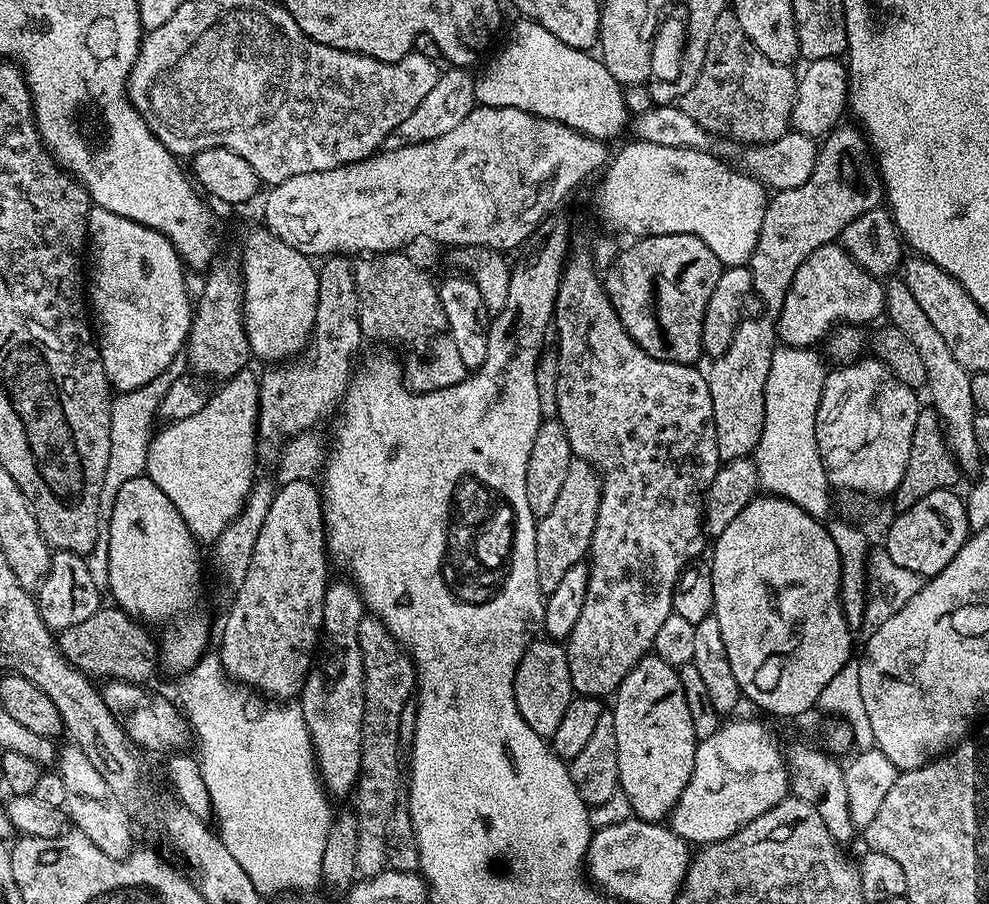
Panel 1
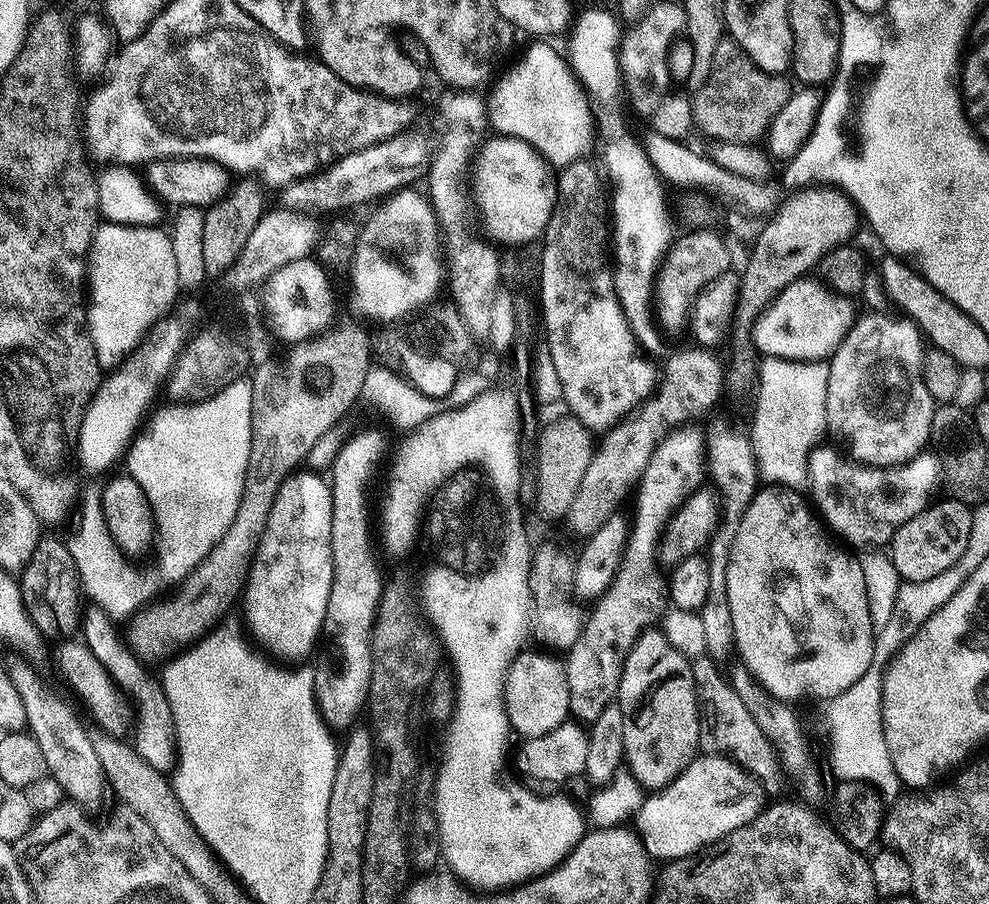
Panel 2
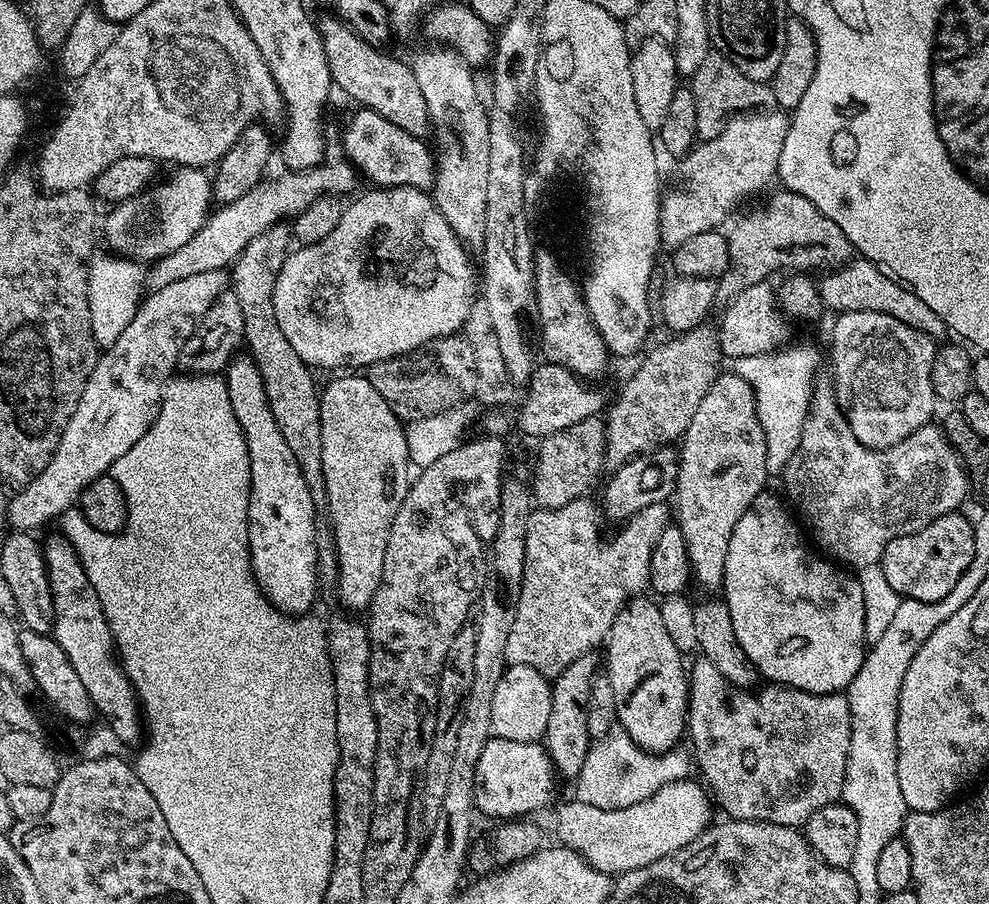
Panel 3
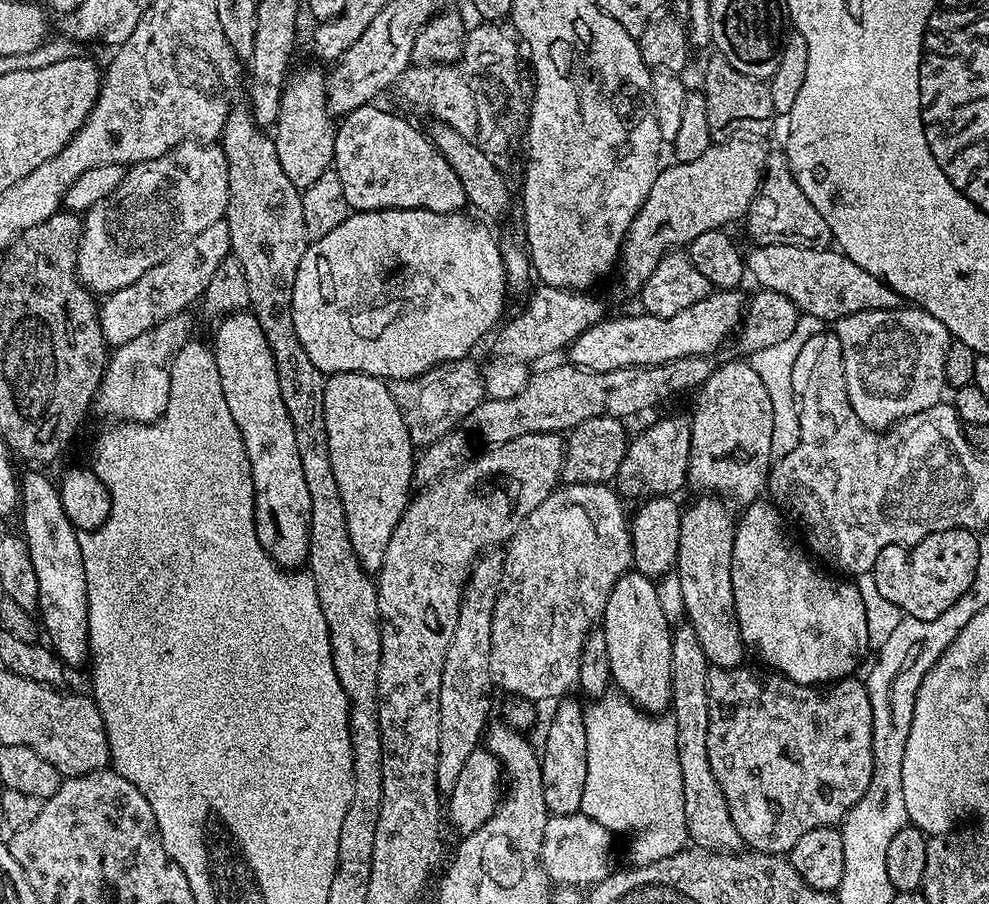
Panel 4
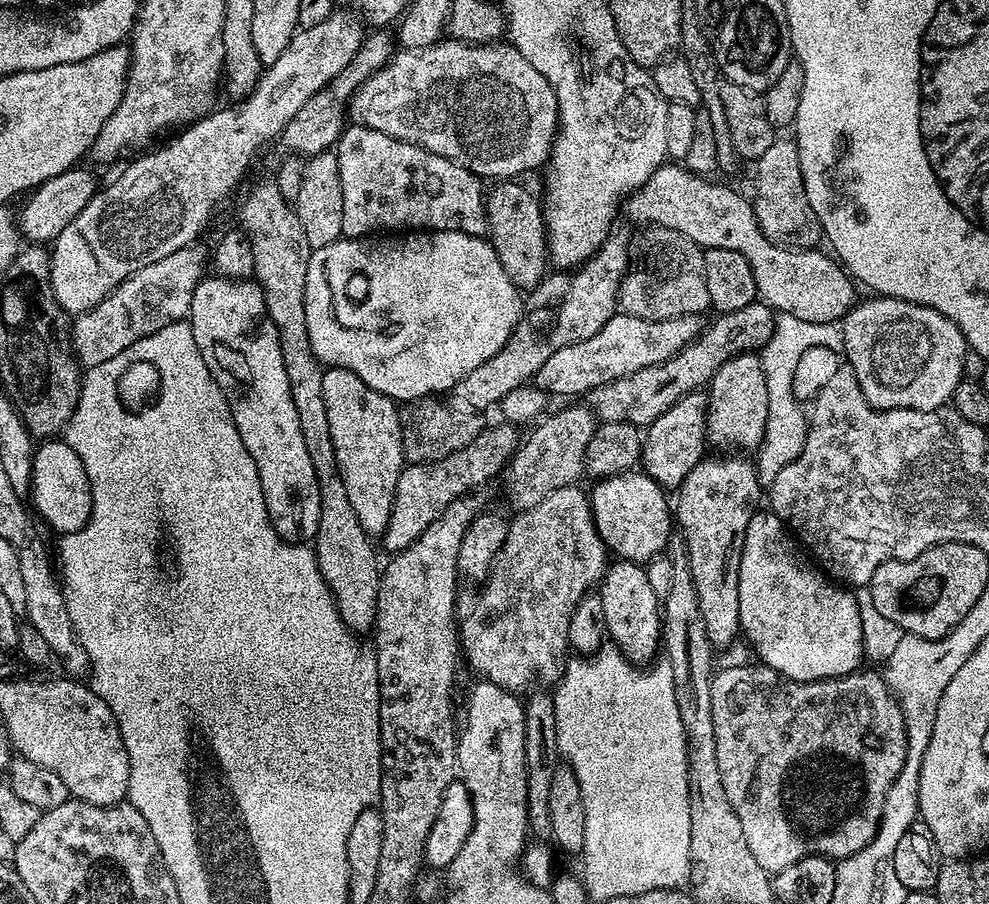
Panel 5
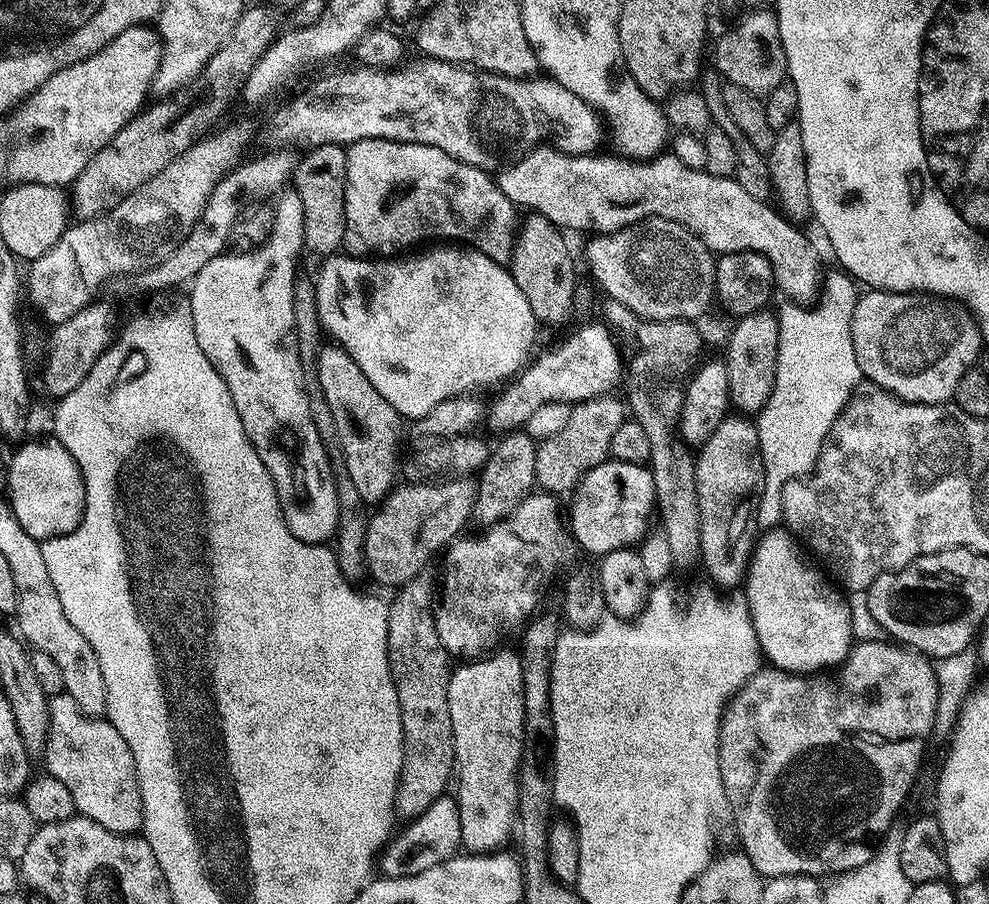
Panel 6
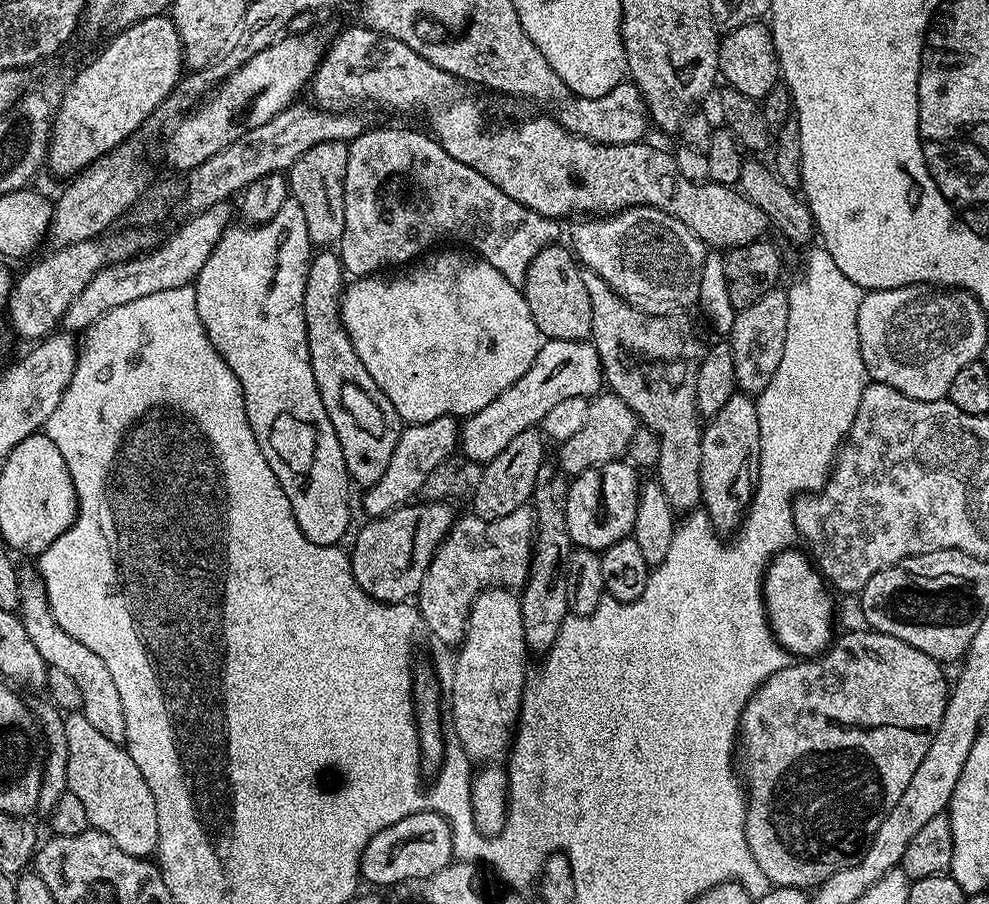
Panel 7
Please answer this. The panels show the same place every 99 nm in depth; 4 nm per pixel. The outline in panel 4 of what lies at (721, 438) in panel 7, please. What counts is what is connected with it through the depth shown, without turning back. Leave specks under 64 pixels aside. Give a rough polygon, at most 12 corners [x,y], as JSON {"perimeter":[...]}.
{"perimeter":[[718,498],[680,514],[674,574],[709,665],[739,668],[736,520]]}

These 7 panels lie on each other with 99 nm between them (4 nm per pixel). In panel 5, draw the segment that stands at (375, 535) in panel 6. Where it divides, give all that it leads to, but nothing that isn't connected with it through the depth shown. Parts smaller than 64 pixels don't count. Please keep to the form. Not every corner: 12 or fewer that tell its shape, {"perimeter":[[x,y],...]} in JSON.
{"perimeter":[[499,422],[445,460],[408,464],[382,537],[410,546],[522,443]]}

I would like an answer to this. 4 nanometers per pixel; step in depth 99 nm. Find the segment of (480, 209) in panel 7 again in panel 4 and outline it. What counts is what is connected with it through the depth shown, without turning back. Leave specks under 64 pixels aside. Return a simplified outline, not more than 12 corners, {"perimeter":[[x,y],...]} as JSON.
{"perimeter":[[371,103],[336,128],[352,212],[459,213],[435,143]]}

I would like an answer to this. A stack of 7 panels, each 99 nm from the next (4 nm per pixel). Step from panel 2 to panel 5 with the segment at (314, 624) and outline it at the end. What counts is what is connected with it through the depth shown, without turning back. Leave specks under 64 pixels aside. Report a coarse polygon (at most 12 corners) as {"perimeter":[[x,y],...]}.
{"perimeter":[[212,274],[186,319],[274,530],[315,541],[314,462],[255,279]]}

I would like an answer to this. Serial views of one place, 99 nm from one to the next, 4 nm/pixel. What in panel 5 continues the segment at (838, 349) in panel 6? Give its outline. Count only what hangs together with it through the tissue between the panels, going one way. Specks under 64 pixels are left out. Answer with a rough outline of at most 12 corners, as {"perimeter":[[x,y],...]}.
{"perimeter":[[781,315],[759,353],[768,417],[759,449],[770,482],[802,454],[808,418],[792,389],[825,325]]}

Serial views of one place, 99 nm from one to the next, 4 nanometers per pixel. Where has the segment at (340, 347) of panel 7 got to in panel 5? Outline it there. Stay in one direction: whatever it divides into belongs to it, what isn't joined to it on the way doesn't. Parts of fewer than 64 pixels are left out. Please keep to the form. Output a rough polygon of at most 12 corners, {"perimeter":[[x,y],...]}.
{"perimeter":[[345,368],[322,398],[350,506],[383,537],[406,467],[397,401]]}

